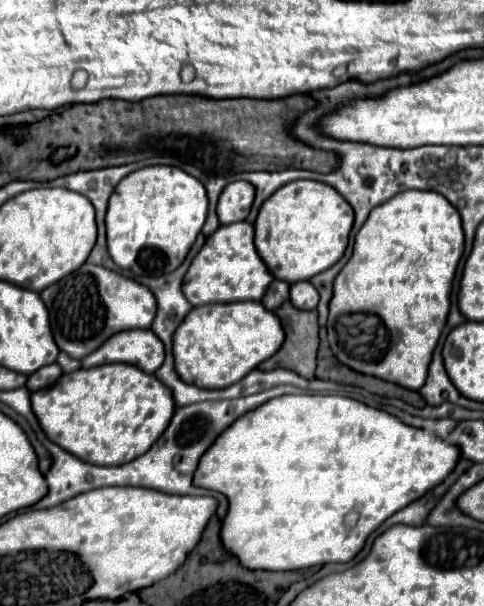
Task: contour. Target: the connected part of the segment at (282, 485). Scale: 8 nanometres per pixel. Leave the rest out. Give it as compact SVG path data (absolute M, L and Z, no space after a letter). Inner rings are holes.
M302 393L302 395L284 395L284 397L270 399L268 403L262 403L260 407L256 407L256 411L244 413L236 423L232 423L232 427L228 427L228 431L224 431L224 435L218 435L216 443L204 453L204 459L198 463L198 467L194 471L192 483L196 483L196 487L220 491L228 497L228 515L222 521L220 539L222 539L224 549L228 553L236 555L236 559L240 559L242 567L270 569L270 571L292 571L292 569L324 565L324 563L348 563L364 547L366 537L376 527L380 527L390 515L394 515L408 503L420 499L428 489L442 483L446 479L446 475L454 469L458 459L460 459L460 453L456 451L456 447L452 447L448 443L440 443L438 437L434 437L426 431L418 431L414 427L404 425L400 419L396 419L394 415L390 415L386 411L368 407L350 397ZM348 513L354 513L356 519L346 519Z

